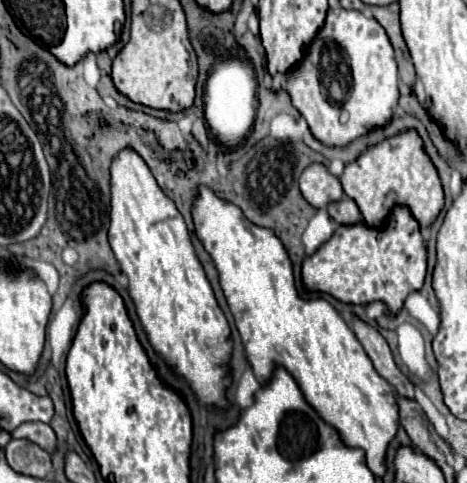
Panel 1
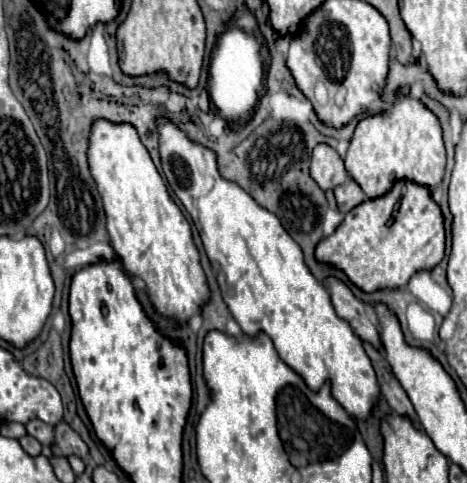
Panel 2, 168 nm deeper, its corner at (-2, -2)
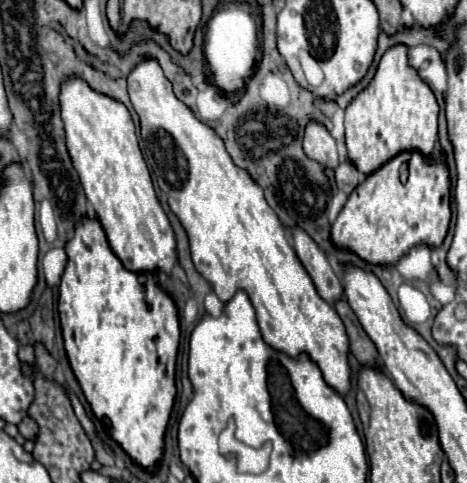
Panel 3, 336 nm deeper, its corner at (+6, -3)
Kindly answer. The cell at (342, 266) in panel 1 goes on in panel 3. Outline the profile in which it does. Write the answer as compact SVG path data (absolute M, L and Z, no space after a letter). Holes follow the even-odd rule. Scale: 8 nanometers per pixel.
M406 150L368 174L354 188L332 224L332 240L336 246L350 248L366 262L396 264L418 244L440 246L450 228L450 218L450 172L444 158L436 160L434 156ZM404 162L408 162L406 180L400 178L400 166Z

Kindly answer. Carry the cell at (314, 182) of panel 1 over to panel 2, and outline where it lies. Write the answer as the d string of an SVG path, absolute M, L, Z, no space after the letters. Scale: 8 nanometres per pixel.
M328 145L314 147L310 175L312 175L312 179L316 179L316 185L322 191L336 189L336 187L340 187L340 183L346 183L346 179L348 179L346 171L344 171L344 161Z

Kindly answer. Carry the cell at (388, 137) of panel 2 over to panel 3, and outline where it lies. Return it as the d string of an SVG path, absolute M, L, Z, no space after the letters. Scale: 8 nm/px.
M396 44L384 52L370 84L346 106L344 124L348 160L364 174L372 174L402 150L432 154L438 140L438 102L430 86L410 66L404 44Z

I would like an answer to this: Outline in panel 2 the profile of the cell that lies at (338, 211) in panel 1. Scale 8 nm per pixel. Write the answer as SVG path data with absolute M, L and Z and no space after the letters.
M348 179L344 185L336 187L336 189L334 189L334 197L336 197L338 209L340 209L342 213L352 211L354 207L358 207L360 203L366 201L366 195L362 193L362 189L360 189L352 179Z

